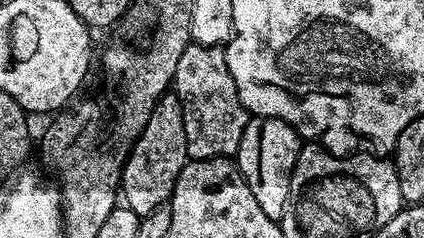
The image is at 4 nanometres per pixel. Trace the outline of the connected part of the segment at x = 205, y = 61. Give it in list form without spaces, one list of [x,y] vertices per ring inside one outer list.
[[[190,42],[175,65],[172,90],[183,105],[183,133],[187,133],[187,153],[190,160],[219,159],[236,156],[243,129],[247,129],[250,114],[239,101],[235,77],[227,69],[227,57],[221,47],[208,47]]]

